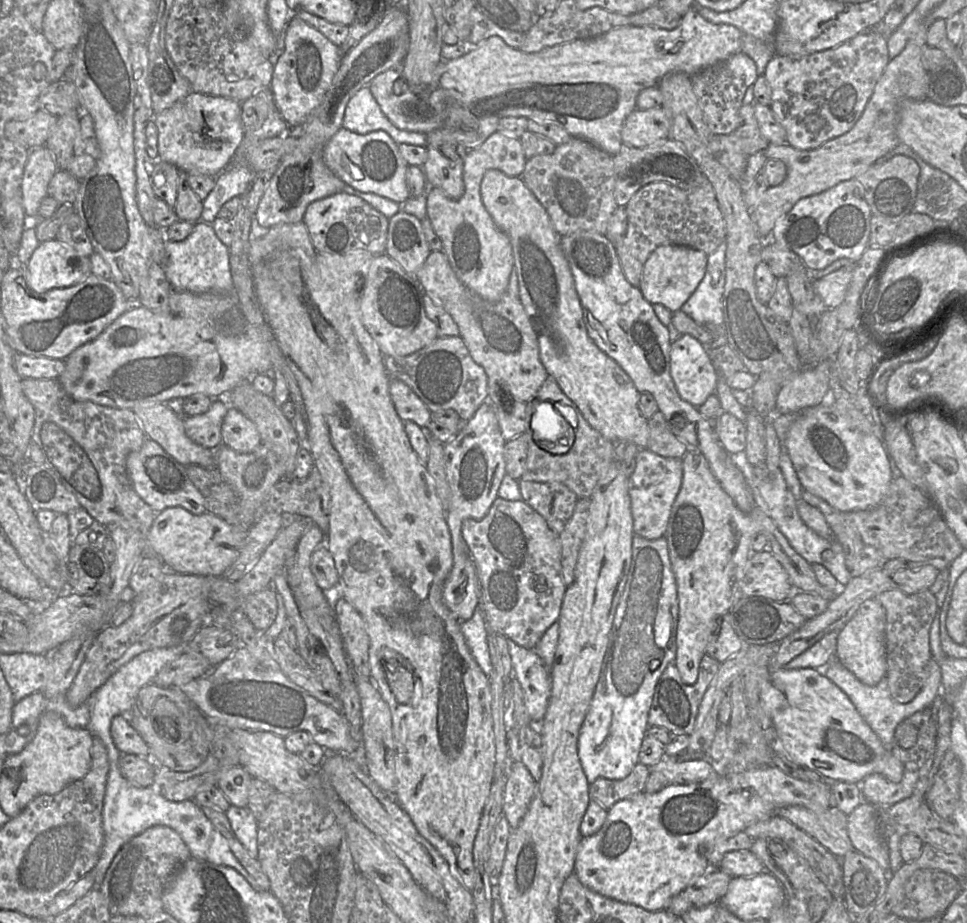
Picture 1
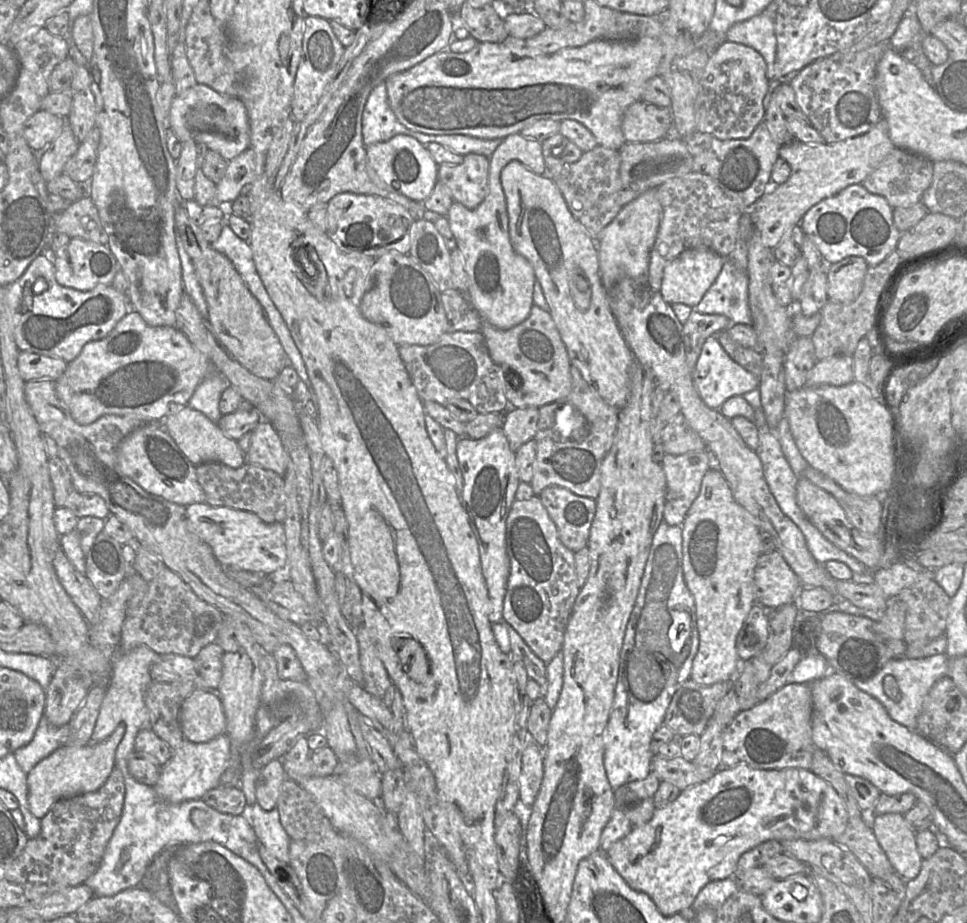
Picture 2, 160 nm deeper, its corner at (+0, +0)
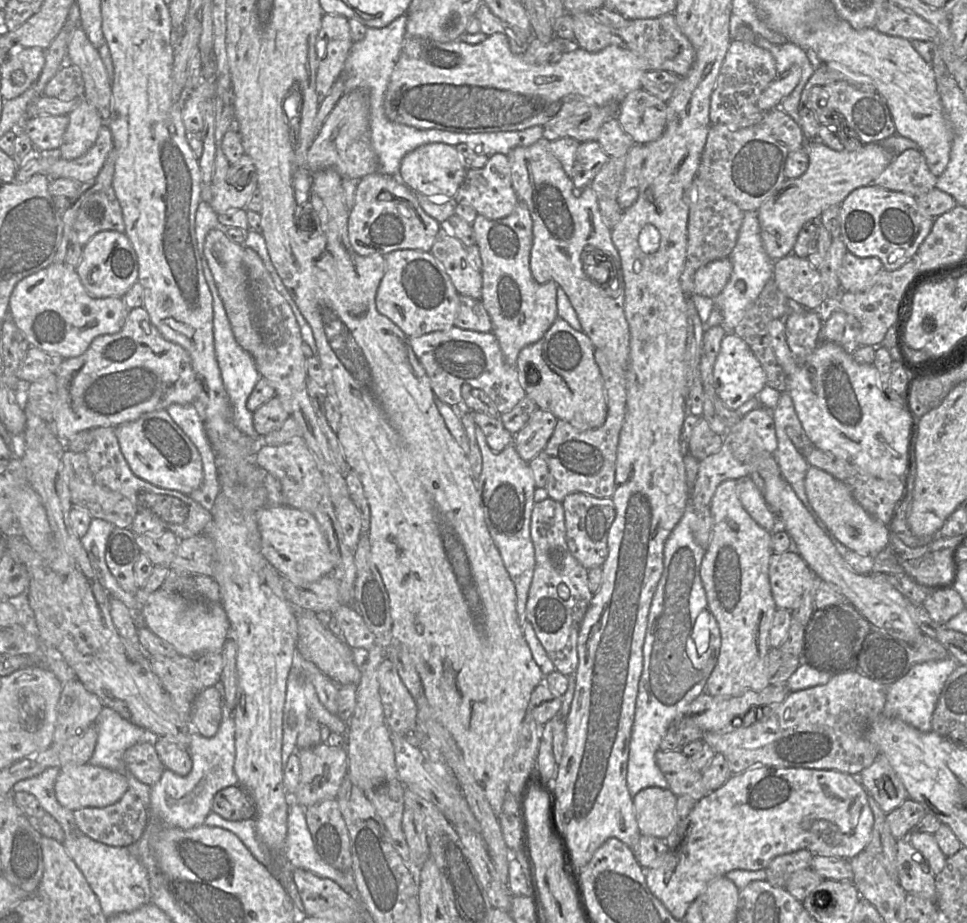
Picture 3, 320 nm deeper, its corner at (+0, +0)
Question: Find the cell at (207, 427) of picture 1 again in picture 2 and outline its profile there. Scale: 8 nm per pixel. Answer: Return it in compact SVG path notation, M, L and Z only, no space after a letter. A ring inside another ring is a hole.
M243 400L234 412L223 415L216 424L227 437L238 440L262 420L259 410Z

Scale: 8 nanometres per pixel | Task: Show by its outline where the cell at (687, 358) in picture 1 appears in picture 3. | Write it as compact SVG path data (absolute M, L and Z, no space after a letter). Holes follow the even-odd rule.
M727 334L722 342L714 371L714 389L723 405L732 411L758 397L759 393L767 386L766 373L745 341L737 335Z

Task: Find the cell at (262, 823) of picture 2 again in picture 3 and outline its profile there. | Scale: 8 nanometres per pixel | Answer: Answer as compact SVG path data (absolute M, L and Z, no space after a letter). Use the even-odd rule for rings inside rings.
M291 804L288 830L283 846L285 859L294 867L309 871L318 877L335 881L343 890L359 901L359 892L350 871L340 871L329 865L317 852L307 826L305 807Z

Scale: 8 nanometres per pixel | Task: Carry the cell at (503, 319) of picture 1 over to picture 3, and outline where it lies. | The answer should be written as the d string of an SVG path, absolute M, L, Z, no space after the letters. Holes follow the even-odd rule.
M558 317L540 340L519 352L515 368L526 397L532 399L539 410L549 411L580 430L602 426L607 416L607 398L604 381L595 361L595 350L591 339L583 331L574 329L567 321Z

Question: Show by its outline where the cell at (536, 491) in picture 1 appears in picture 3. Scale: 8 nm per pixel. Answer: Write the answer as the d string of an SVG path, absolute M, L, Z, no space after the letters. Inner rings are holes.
M572 493L564 498L562 506L568 549L587 570L601 567L608 556L608 533L616 515L612 498L596 498L584 493Z

